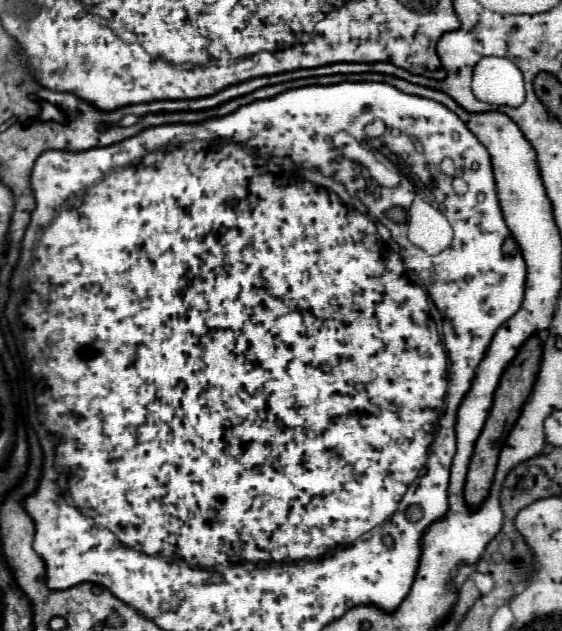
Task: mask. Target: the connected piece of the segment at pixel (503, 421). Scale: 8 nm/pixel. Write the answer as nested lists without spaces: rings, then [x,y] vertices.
[[[533,335],[517,353],[517,357],[513,359],[513,363],[505,369],[503,377],[501,377],[501,383],[495,391],[495,401],[493,401],[493,407],[491,407],[491,413],[485,421],[485,427],[477,439],[477,445],[475,445],[475,453],[471,457],[471,465],[469,465],[469,473],[467,473],[467,485],[465,485],[465,499],[469,503],[469,507],[477,507],[481,505],[481,501],[487,497],[489,493],[489,487],[491,487],[491,481],[493,481],[493,475],[495,475],[495,465],[497,465],[497,457],[499,457],[499,449],[503,447],[509,431],[513,429],[519,413],[521,413],[521,407],[523,403],[527,401],[531,389],[533,389],[533,383],[535,383],[535,375],[539,371],[539,361],[541,361],[541,341],[537,335]]]

